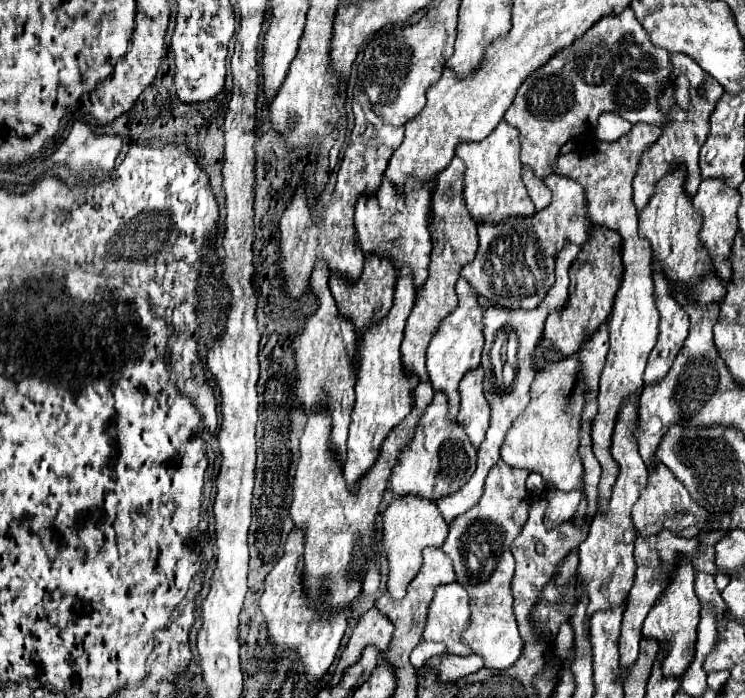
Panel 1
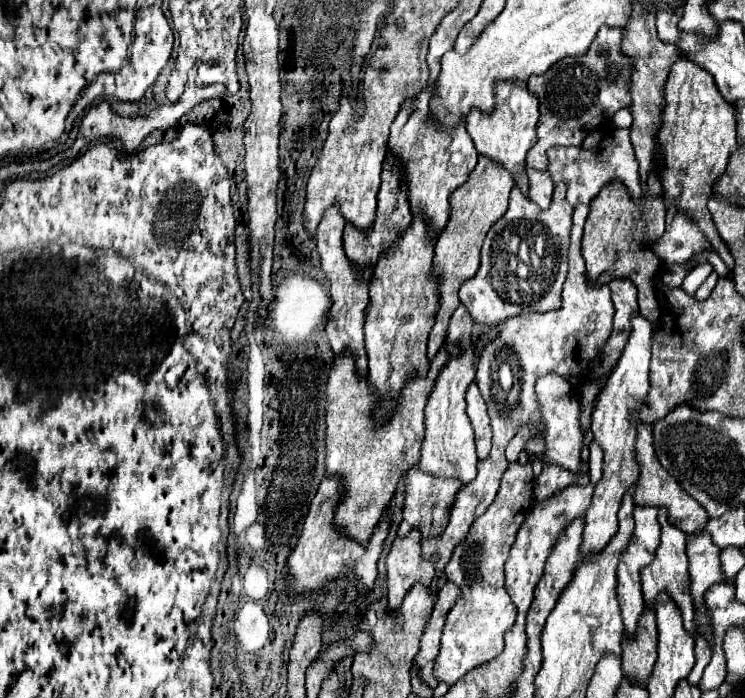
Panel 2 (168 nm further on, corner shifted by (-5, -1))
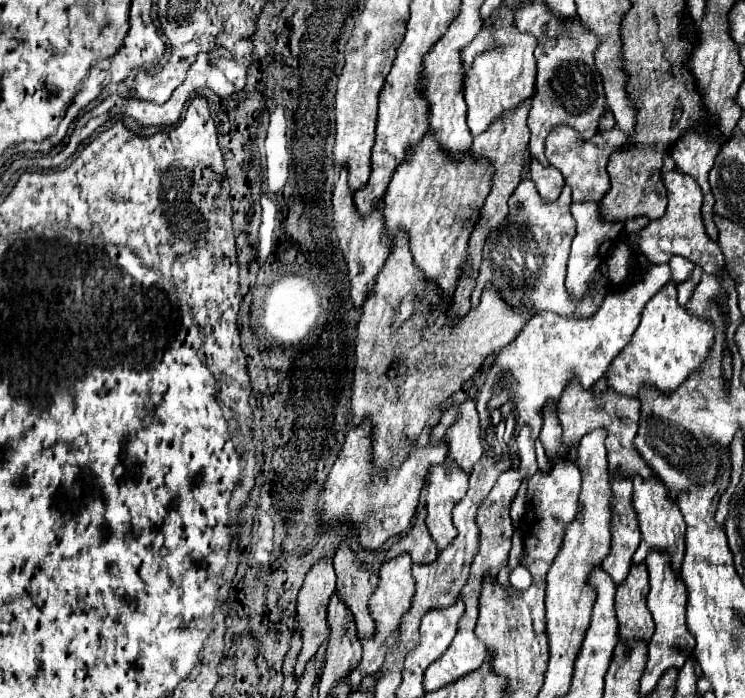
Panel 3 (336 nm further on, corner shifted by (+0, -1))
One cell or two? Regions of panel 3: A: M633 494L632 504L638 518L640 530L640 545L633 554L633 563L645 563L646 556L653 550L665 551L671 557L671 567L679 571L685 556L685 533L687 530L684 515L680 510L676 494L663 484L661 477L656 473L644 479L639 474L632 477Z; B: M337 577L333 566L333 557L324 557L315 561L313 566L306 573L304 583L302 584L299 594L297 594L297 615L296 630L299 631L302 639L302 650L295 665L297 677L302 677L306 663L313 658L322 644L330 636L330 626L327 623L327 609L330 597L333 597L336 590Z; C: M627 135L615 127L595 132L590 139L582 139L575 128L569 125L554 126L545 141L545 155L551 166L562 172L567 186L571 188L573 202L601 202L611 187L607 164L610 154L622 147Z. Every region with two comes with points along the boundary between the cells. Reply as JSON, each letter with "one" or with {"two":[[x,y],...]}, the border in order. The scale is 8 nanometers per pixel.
{"A":"one","B":"one","C":"one"}

